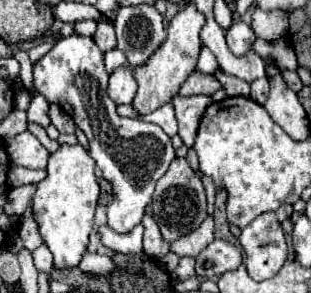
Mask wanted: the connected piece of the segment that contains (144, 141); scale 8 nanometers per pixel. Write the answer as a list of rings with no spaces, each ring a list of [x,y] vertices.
[[[71,35],[63,37],[55,43],[55,47],[43,55],[35,65],[33,65],[33,77],[35,77],[35,89],[49,101],[71,109],[71,117],[75,125],[87,135],[89,139],[89,155],[95,159],[95,175],[99,179],[107,179],[113,187],[113,201],[107,205],[107,223],[111,229],[117,233],[127,233],[135,225],[141,223],[145,215],[145,207],[151,203],[155,183],[167,173],[169,163],[175,159],[175,149],[171,145],[171,137],[155,123],[145,123],[141,119],[127,119],[117,113],[117,103],[107,95],[107,81],[109,73],[105,71],[103,65],[103,53],[95,45],[91,37],[83,35]]]

